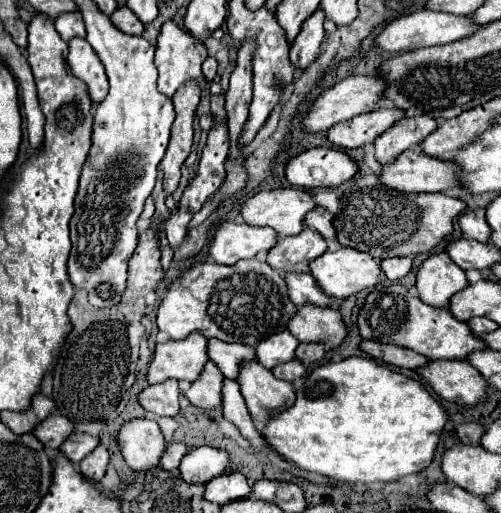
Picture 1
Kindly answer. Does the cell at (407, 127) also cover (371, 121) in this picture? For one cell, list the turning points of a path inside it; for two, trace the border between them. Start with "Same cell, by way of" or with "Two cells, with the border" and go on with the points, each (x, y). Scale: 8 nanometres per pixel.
Two cells, with the border (373, 144), (374, 140), (378, 136), (380, 136), (380, 134), (387, 132), (395, 123), (398, 123), (403, 117), (405, 117)

